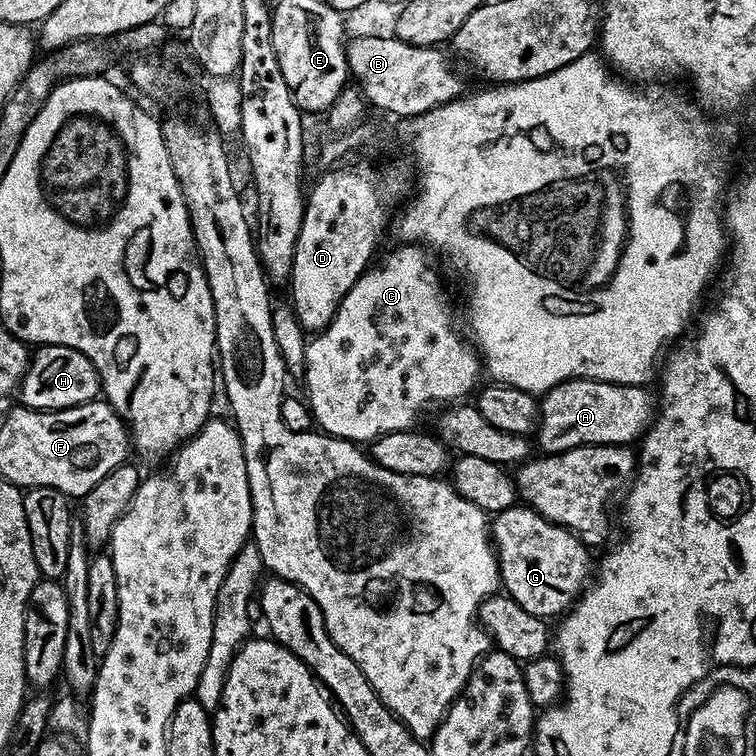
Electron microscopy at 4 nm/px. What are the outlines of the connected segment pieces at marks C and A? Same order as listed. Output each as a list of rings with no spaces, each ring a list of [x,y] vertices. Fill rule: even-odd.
[[[404,242],[399,245],[380,265],[369,267],[363,276],[358,278],[358,282],[354,282],[354,286],[346,294],[346,298],[342,298],[342,302],[338,306],[338,310],[334,314],[334,318],[319,332],[315,333],[307,341],[305,346],[305,364],[302,383],[308,387],[308,396],[306,395],[306,403],[312,409],[313,421],[327,435],[336,436],[339,440],[351,440],[353,442],[371,442],[379,438],[382,434],[390,434],[391,432],[401,432],[407,428],[415,429],[417,427],[416,419],[427,410],[431,404],[440,404],[439,406],[451,406],[457,402],[468,398],[468,395],[477,391],[478,385],[481,383],[482,377],[482,360],[478,355],[477,349],[460,333],[460,328],[456,325],[456,316],[452,313],[452,308],[448,305],[448,296],[444,293],[444,284],[440,281],[440,276],[436,273],[436,268],[432,265],[433,257],[421,245],[415,242]]]
[[[567,380],[554,386],[539,401],[540,419],[534,433],[539,451],[551,454],[583,444],[628,446],[639,441],[654,419],[654,396],[646,389],[639,384],[611,384],[605,380]]]

